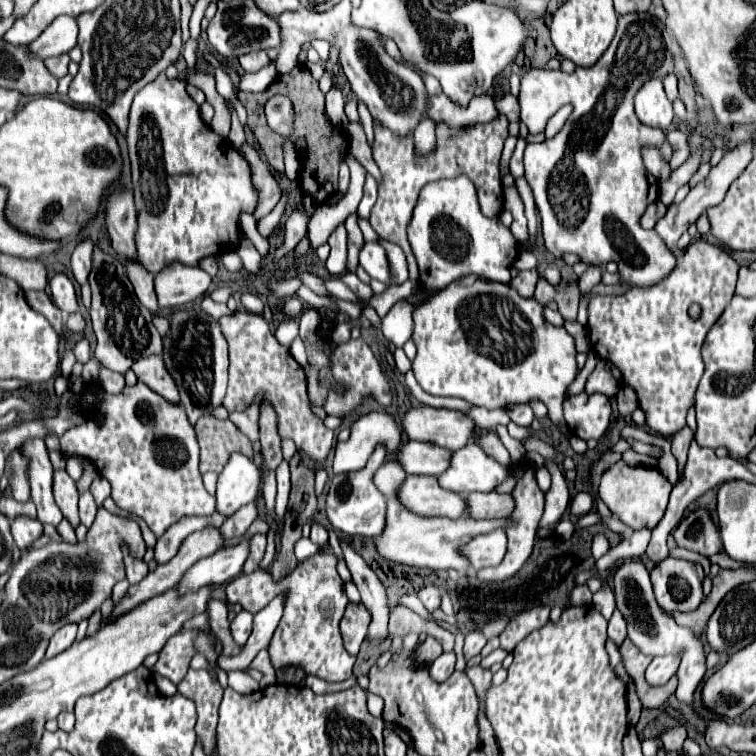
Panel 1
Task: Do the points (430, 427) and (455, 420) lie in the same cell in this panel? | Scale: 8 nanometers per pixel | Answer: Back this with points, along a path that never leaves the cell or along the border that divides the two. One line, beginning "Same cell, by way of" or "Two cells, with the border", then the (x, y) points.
Same cell, by way of (442, 421)

